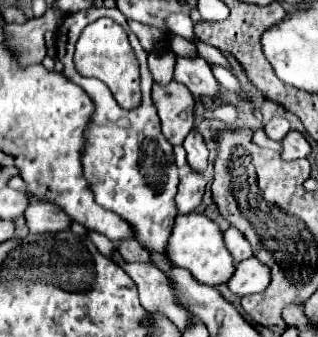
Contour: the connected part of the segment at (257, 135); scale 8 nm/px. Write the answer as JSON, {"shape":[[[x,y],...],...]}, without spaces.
{"shape":[[[261,128],[255,129],[252,141],[260,147],[269,148],[281,153],[281,144],[268,138]]]}

